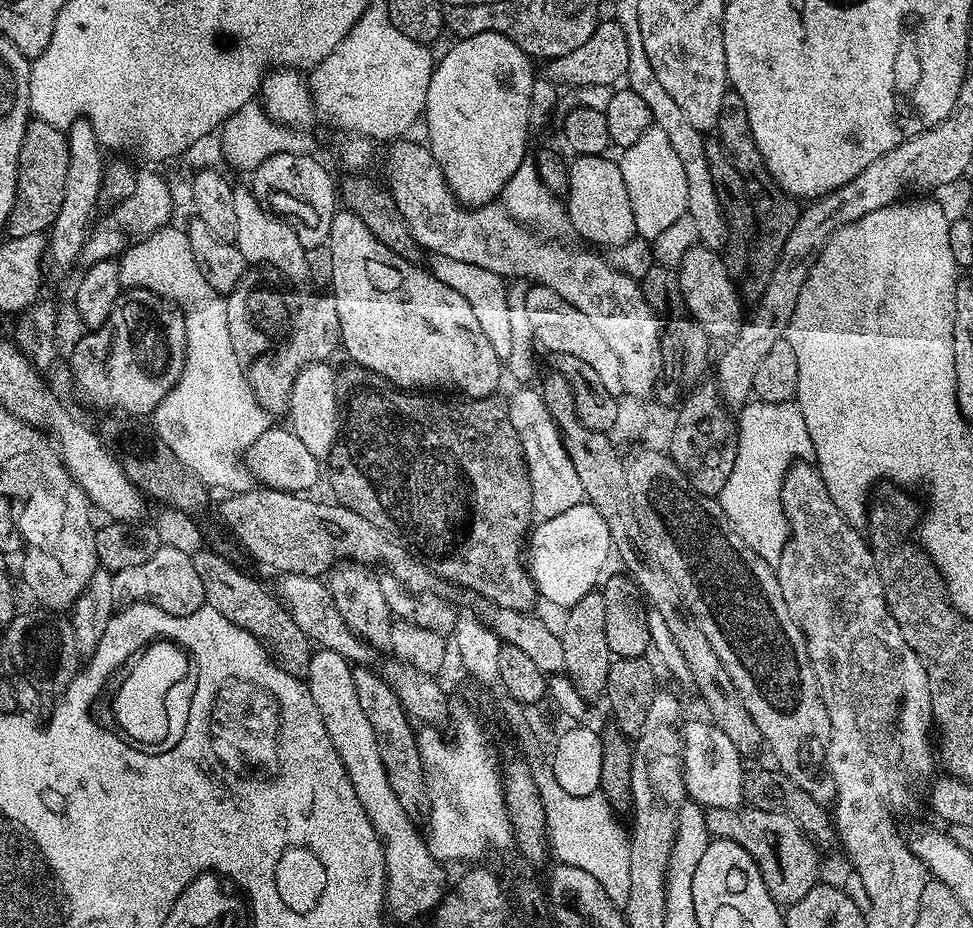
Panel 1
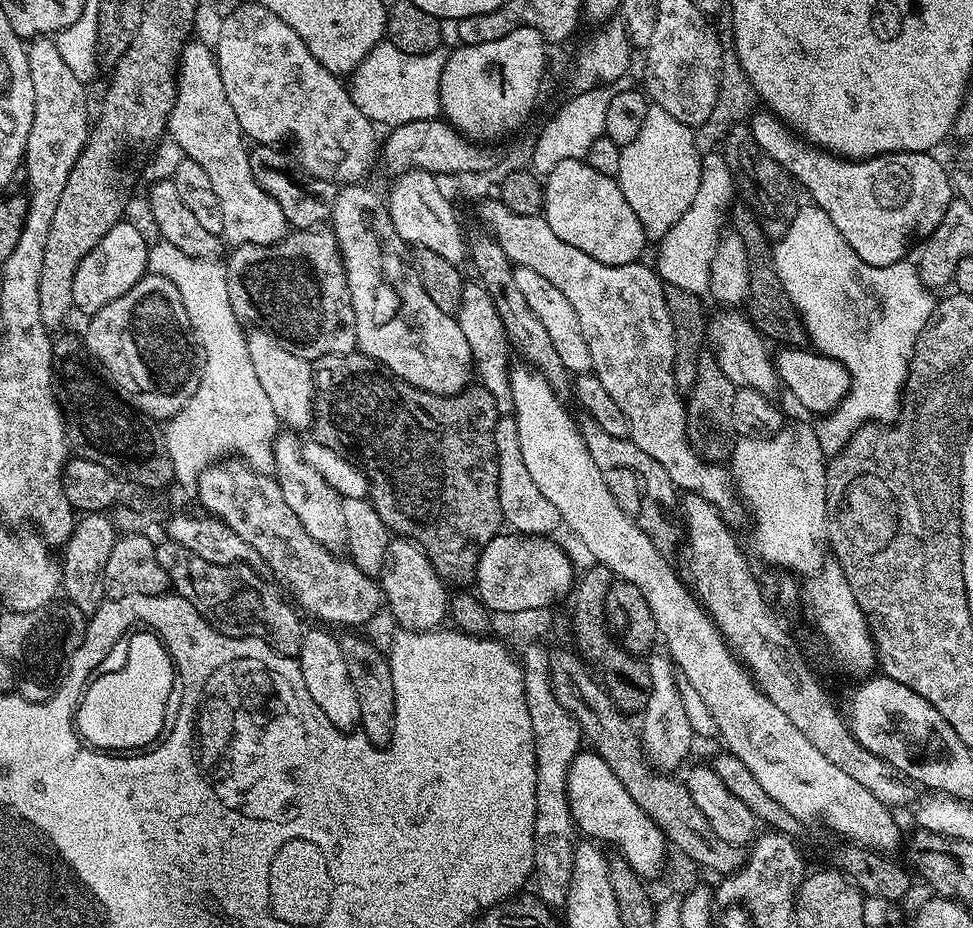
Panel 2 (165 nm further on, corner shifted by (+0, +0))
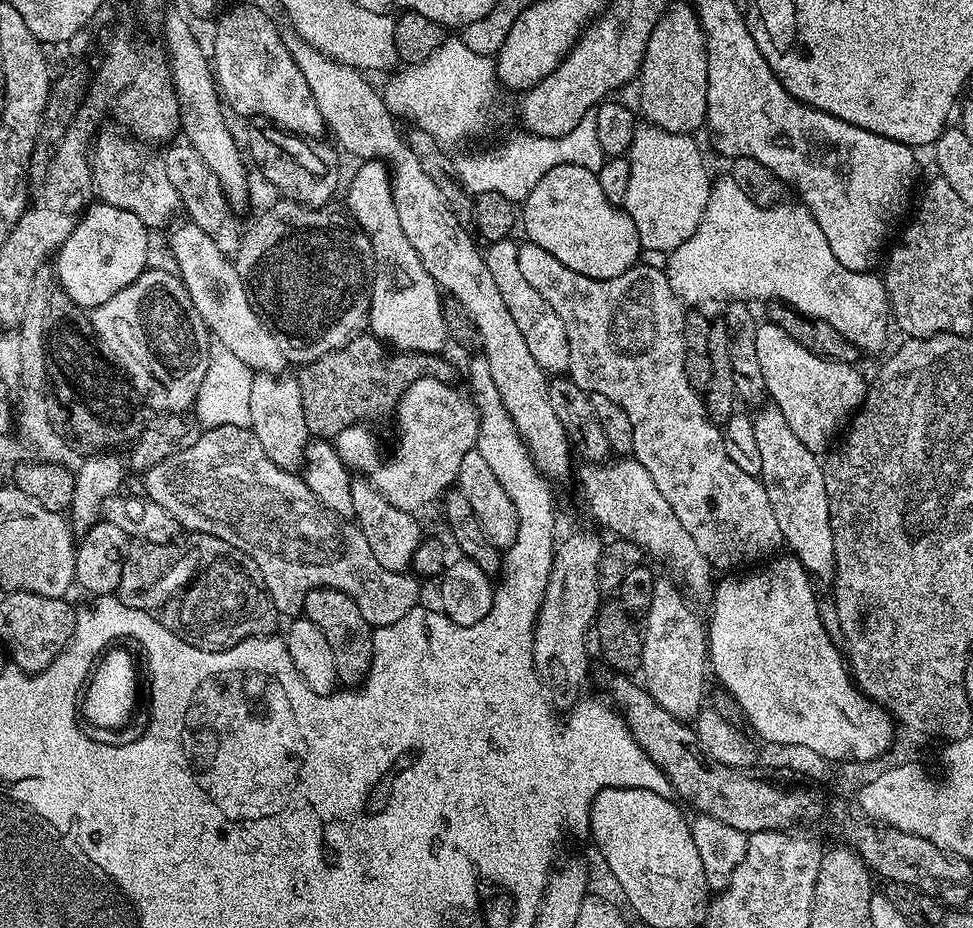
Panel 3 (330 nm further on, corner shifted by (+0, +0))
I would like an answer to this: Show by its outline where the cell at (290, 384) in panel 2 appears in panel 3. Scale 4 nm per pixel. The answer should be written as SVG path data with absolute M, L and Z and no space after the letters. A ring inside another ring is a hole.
M191 222L183 223L177 223L167 233L168 244L172 247L172 260L176 263L174 268L194 302L194 310L198 310L215 343L226 346L226 350L230 350L230 354L235 354L240 361L246 362L253 373L283 373L286 361L282 349L278 342L274 342L274 334L270 334L270 330L252 307L229 253L227 256L216 245L217 237L213 233L202 230Z

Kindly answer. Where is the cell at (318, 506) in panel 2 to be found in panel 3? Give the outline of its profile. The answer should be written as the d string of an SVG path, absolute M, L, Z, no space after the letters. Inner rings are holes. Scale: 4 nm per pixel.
M262 372L250 382L250 427L262 442L266 458L280 468L296 470L304 463L304 451L310 443L306 414L302 410L302 390L295 375Z

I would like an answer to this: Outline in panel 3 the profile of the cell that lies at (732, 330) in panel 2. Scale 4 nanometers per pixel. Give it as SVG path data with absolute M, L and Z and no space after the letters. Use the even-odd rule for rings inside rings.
M775 406L767 407L761 407L761 412L754 416L754 438L758 438L758 452L762 454L762 470L758 479L768 491L770 510L774 510L774 518L778 521L780 539L793 548L789 549L813 581L831 581L836 574L834 534L830 526L830 506L821 461L817 453L802 446L794 430L790 430L782 410Z

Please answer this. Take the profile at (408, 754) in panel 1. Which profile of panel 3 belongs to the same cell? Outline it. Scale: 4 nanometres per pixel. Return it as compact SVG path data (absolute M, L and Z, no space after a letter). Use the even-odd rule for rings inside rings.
M315 588L304 595L303 615L322 634L326 634L326 642L330 642L330 650L334 650L334 666L336 679L344 686L359 686L368 677L374 654L372 641L373 626L362 618L362 610L358 610L358 602L350 598L350 594L342 594L342 590L333 588Z

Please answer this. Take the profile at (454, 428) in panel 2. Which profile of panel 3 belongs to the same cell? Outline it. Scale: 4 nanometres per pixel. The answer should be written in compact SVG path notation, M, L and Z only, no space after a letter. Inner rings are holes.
M361 334L346 342L346 346L311 360L298 372L309 433L316 438L334 438L342 430L368 422L364 420L395 413L405 390L422 378L455 381L456 368L444 358L435 352L393 350L378 337Z

